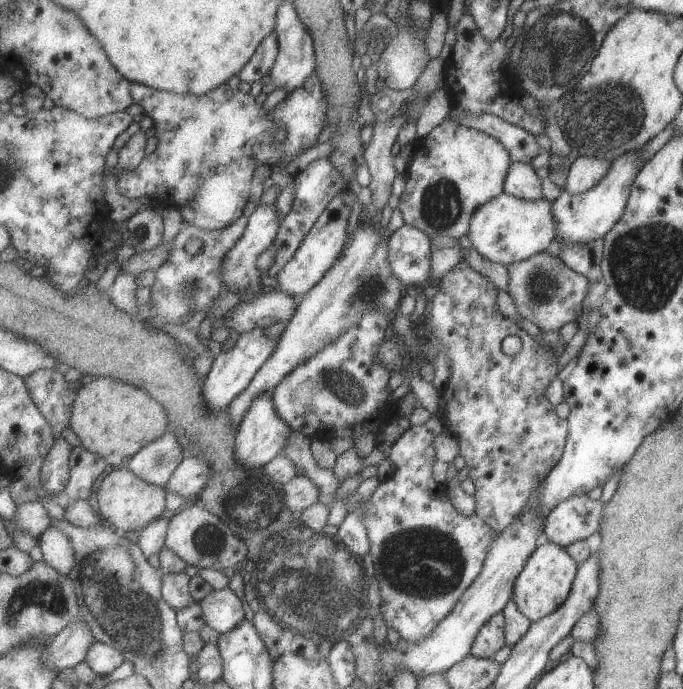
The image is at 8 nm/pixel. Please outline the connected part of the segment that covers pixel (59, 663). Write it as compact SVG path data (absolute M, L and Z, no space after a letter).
M82 619L66 626L47 646L42 665L56 673L73 668L87 658L93 643L97 642L92 630Z

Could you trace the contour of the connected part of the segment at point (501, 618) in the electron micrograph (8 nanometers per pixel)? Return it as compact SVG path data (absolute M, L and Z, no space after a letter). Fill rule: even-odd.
M503 611L493 615L479 631L470 655L493 659L506 644L506 616Z

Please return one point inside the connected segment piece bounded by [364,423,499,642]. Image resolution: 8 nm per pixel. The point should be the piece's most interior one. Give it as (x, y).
(426, 554)

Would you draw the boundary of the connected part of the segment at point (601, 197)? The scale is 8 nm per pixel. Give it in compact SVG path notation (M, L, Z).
M642 148L619 155L610 161L611 168L603 179L582 193L571 194L565 190L560 191L557 199L552 201L558 224L557 241L590 243L592 240L601 239L622 218L632 182L645 162L641 154L643 154Z

